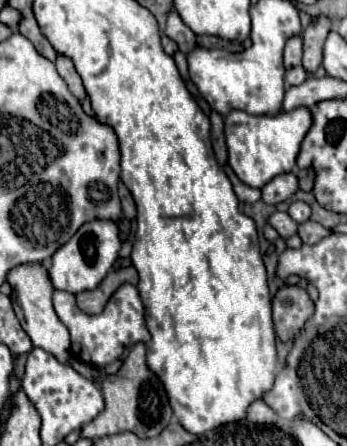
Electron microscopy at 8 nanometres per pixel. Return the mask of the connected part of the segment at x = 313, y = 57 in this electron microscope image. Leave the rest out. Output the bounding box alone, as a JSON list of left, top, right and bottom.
[303,16,331,74]

